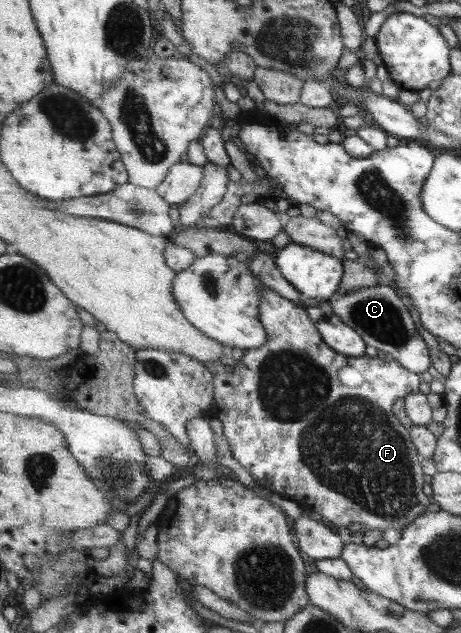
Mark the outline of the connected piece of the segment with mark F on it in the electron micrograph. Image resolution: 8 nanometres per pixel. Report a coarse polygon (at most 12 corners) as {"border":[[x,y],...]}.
{"border":[[264,288],[215,376],[257,484],[336,529],[434,500],[394,412],[422,375],[351,357]]}

